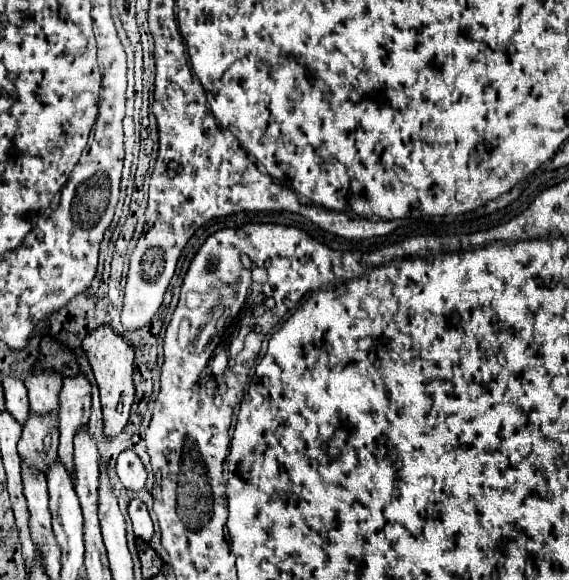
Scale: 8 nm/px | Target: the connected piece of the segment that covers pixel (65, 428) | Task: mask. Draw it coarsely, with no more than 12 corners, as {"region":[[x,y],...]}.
{"region":[[64,378],[58,458],[74,480],[74,436],[90,422],[90,384]]}

